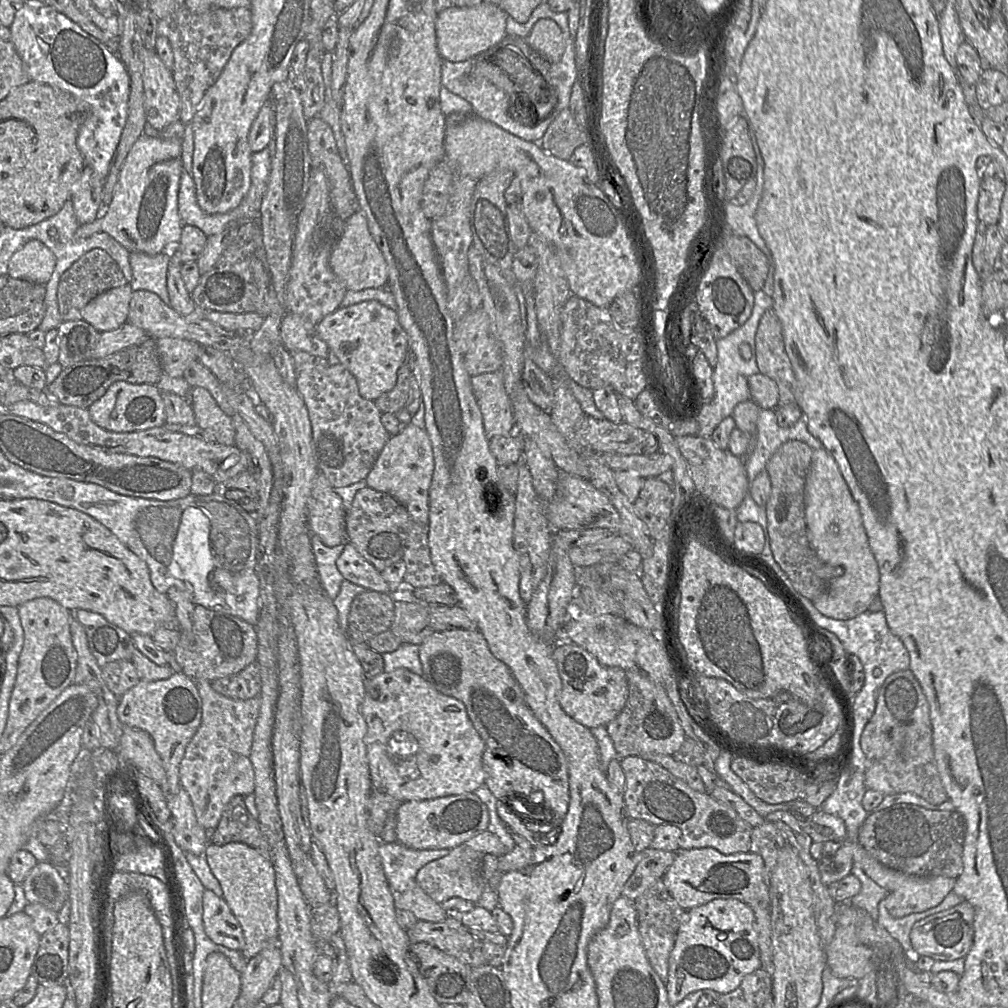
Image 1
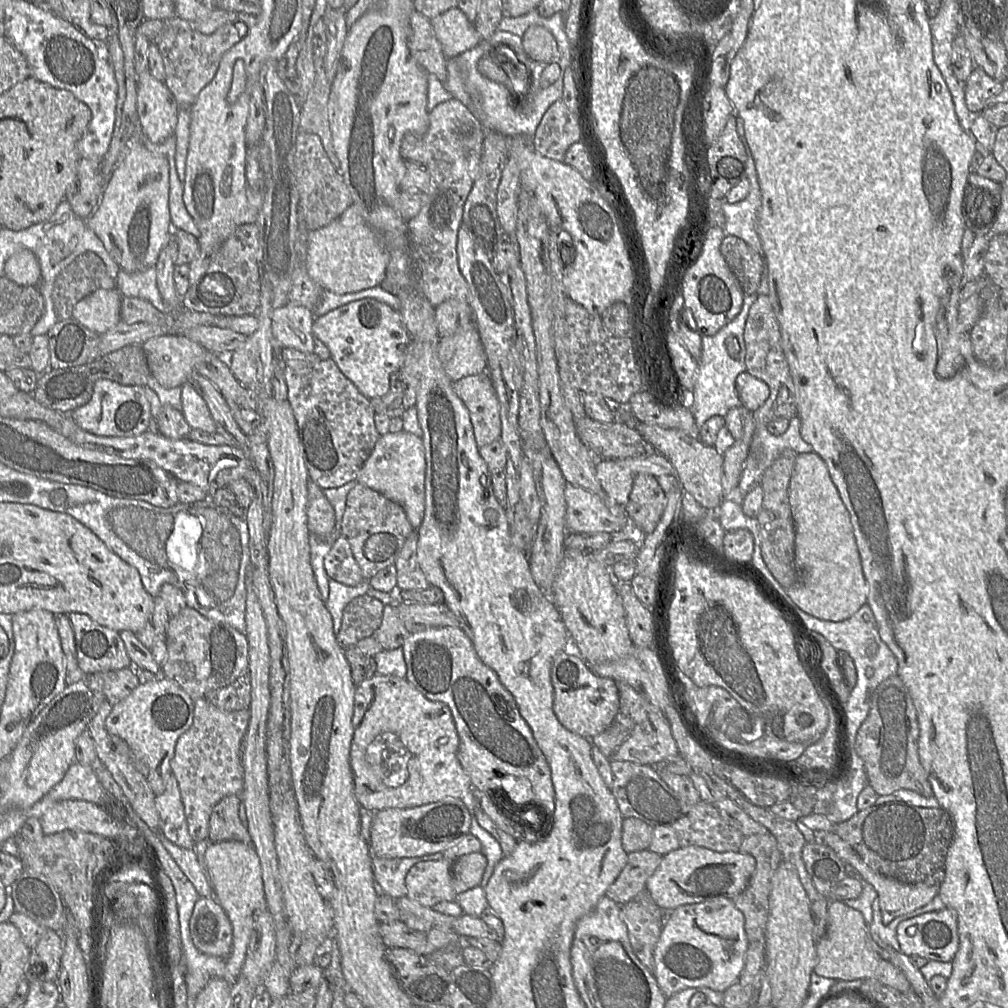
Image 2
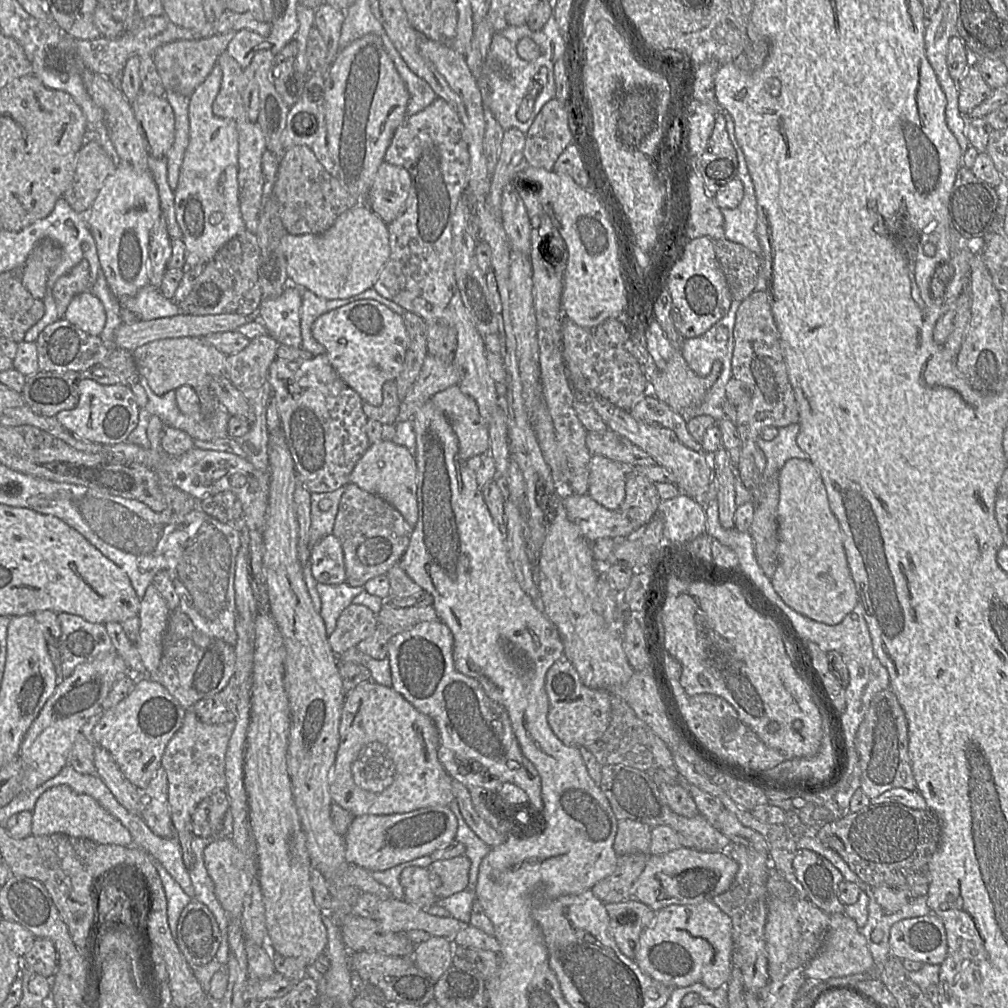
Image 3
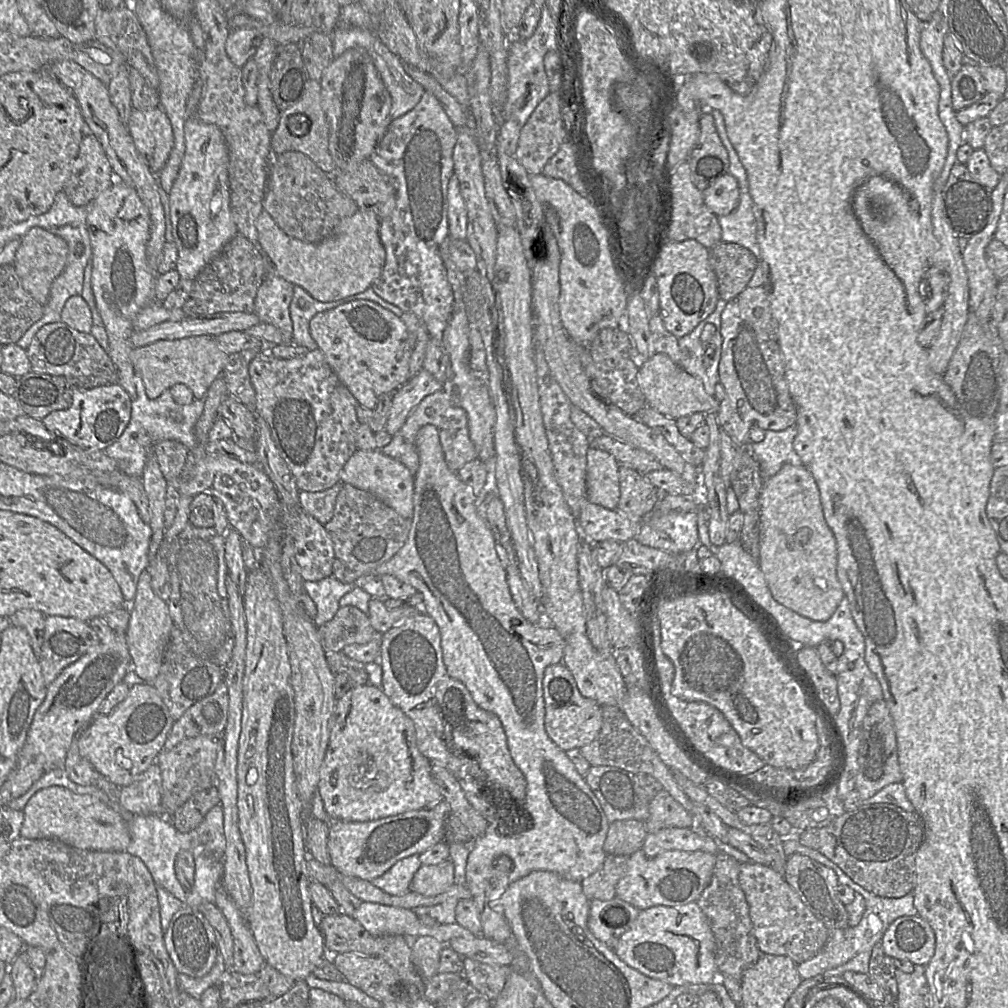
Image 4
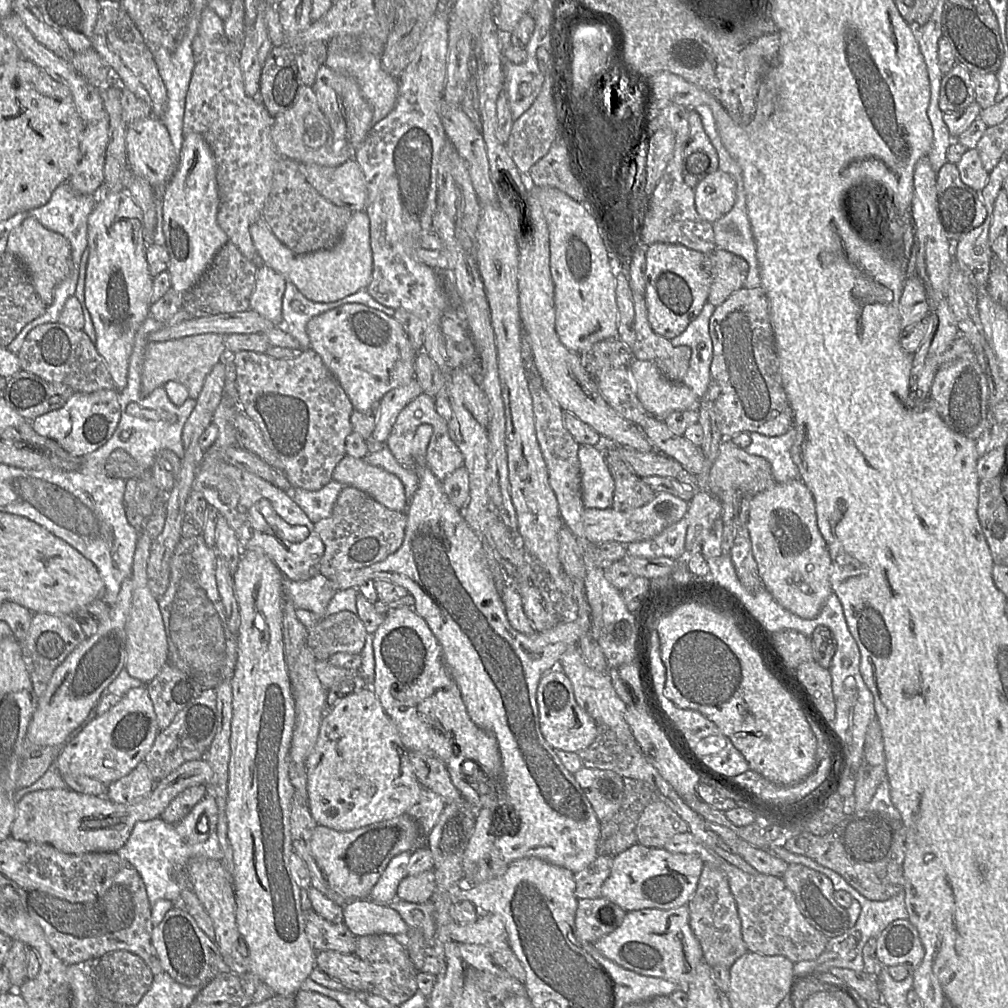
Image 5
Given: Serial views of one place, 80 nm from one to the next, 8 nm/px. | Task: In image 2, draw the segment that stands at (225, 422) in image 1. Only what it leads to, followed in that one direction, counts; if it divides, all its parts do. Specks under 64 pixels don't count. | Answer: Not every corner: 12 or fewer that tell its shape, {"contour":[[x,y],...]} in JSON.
{"contour":[[187,383],[181,412],[191,429],[216,432],[205,400]]}

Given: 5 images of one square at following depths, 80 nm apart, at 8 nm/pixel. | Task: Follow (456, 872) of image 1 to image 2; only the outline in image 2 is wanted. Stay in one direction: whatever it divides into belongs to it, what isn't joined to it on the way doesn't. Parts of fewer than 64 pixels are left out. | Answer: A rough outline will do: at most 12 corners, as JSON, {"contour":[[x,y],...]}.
{"contour":[[453,860],[412,866],[406,897],[433,907],[457,896]]}

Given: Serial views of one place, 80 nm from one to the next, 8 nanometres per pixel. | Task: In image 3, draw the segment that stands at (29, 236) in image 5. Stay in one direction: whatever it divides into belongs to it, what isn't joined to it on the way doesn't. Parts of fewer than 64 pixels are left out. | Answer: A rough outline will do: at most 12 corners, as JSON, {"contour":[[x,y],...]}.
{"contour":[[44,238],[27,257],[20,280],[43,299],[48,275],[60,262],[58,243]]}

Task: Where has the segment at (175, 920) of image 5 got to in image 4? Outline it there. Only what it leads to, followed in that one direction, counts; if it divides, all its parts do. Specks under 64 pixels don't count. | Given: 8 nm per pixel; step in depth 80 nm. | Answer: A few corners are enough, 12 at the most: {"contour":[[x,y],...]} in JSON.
{"contour":[[188,905],[163,937],[178,974],[200,978],[216,960],[213,927]]}

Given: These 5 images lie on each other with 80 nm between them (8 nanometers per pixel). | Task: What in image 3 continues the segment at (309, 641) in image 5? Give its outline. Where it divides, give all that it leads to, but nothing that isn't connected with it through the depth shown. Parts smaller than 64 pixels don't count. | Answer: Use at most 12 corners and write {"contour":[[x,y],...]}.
{"contour":[[351,603],[328,636],[340,655],[371,636],[377,615]]}

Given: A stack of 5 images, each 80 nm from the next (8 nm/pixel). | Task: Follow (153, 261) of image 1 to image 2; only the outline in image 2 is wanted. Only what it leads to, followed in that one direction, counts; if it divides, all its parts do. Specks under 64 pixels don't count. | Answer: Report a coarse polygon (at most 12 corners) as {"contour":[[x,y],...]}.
{"contour":[[154,266],[135,273],[121,270],[116,289],[123,298],[149,301],[174,313],[159,292]]}

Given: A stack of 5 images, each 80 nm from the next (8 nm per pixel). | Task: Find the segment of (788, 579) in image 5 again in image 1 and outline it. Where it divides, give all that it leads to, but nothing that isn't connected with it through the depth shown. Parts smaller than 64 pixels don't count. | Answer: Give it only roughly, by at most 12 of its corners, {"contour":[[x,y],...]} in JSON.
{"contour":[[813,450],[804,486],[808,539],[842,567],[811,601],[849,620],[869,610],[879,569],[834,458]]}

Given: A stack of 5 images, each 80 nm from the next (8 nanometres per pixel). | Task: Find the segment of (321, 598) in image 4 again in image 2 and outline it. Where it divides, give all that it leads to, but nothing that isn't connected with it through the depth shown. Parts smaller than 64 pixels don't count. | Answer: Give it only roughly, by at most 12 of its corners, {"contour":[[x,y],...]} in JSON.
{"contour":[[329,581],[325,604],[335,634],[340,630],[345,607],[366,595],[369,582],[348,586]]}

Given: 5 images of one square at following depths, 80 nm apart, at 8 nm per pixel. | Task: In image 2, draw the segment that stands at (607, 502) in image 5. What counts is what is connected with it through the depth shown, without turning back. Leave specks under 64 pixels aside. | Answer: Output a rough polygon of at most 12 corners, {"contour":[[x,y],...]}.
{"contour":[[598,459],[604,494],[625,506],[635,474],[616,460]]}

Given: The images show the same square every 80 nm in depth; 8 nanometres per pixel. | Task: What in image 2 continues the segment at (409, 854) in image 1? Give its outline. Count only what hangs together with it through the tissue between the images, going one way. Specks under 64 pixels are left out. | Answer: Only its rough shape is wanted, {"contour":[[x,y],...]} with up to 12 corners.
{"contour":[[373,857],[382,894],[406,895],[405,877],[417,863],[442,859],[420,857]]}

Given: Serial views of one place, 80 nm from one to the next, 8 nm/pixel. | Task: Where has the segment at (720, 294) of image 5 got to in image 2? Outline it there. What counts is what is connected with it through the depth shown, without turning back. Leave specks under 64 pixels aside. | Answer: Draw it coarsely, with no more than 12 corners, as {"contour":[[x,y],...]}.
{"contour":[[726,235],[720,252],[744,296],[756,293],[764,258]]}

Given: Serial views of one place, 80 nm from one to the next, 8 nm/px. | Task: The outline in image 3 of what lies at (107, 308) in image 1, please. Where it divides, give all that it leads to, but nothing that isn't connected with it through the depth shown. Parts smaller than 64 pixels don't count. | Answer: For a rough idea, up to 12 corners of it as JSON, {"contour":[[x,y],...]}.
{"contour":[[83,292],[63,318],[98,336],[106,312],[97,296]]}

